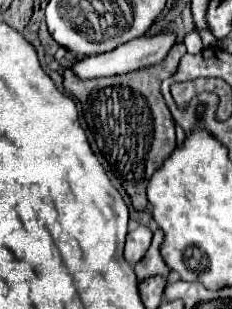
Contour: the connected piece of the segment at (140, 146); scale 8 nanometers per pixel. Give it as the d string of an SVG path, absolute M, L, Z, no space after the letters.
M177 42L177 46L173 46L173 50L169 52L169 58L165 58L165 62L157 66L149 66L149 70L135 70L121 76L83 80L77 78L69 68L63 76L63 88L81 102L83 116L93 132L97 148L109 162L111 170L119 178L121 186L131 198L131 204L137 210L147 208L149 202L145 196L145 186L151 174L163 162L163 158L167 158L167 154L171 154L171 150L175 148L173 120L159 86L163 78L171 78L177 72L183 54L185 44Z

